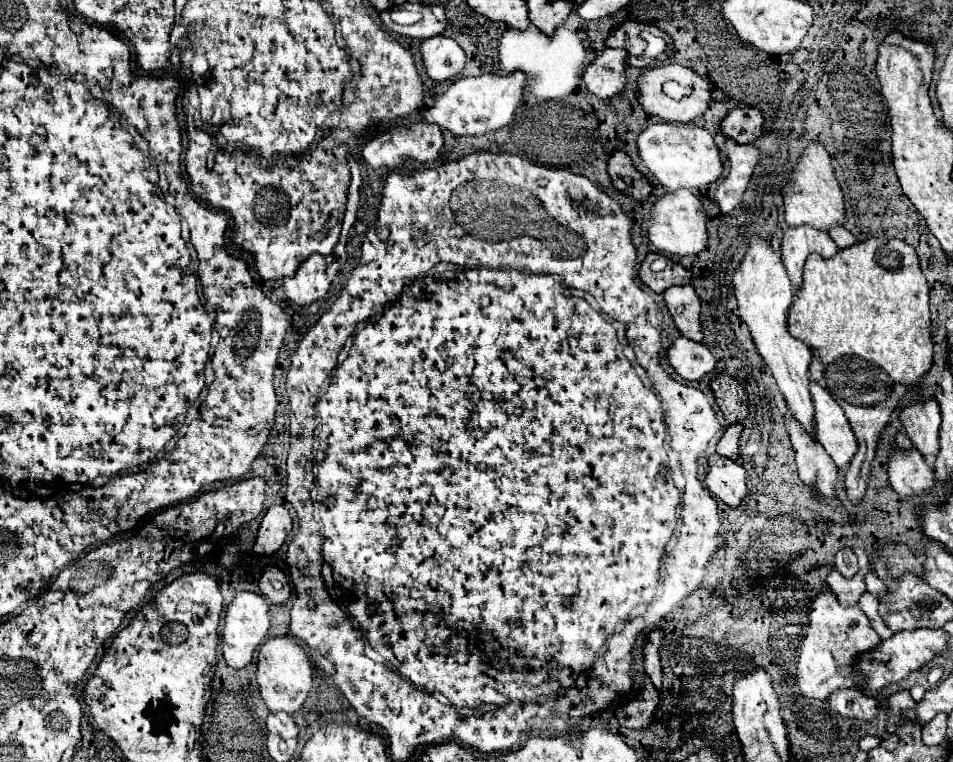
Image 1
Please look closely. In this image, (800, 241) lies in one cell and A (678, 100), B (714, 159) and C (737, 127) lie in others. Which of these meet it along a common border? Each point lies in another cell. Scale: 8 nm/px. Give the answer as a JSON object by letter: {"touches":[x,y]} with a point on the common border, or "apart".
{"A":"apart","B":"apart","C":"apart"}

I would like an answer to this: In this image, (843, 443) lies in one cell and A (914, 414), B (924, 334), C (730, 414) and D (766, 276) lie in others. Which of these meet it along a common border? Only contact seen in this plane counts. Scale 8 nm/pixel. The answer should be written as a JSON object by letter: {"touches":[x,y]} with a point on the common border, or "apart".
{"A":"apart","B":{"touches":[845,416]},"C":"apart","D":{"touches":[814,418]}}

